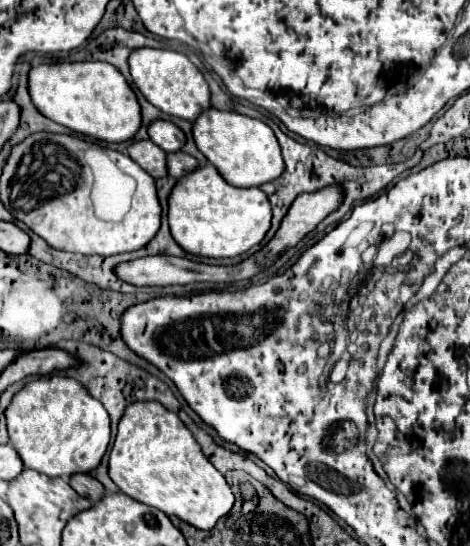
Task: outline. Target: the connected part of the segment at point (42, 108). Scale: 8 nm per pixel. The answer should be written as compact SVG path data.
M108 63L34 65L28 73L28 93L34 107L54 123L102 141L128 141L140 127L140 105L126 79Z

